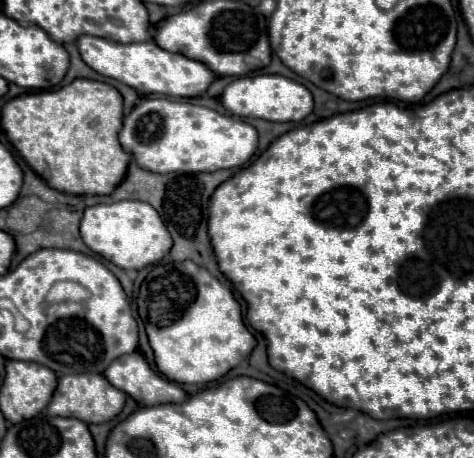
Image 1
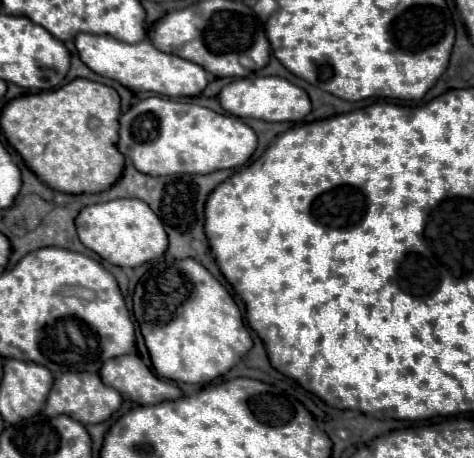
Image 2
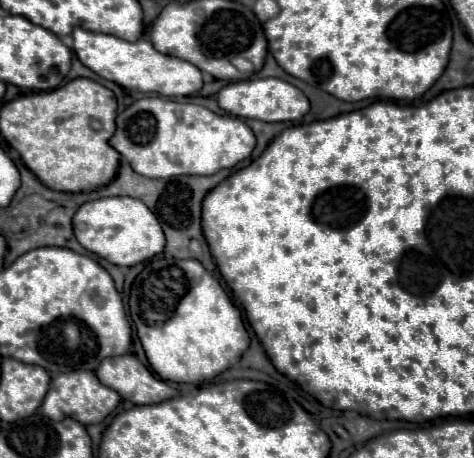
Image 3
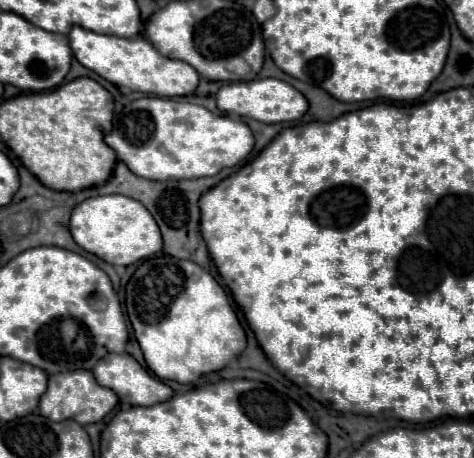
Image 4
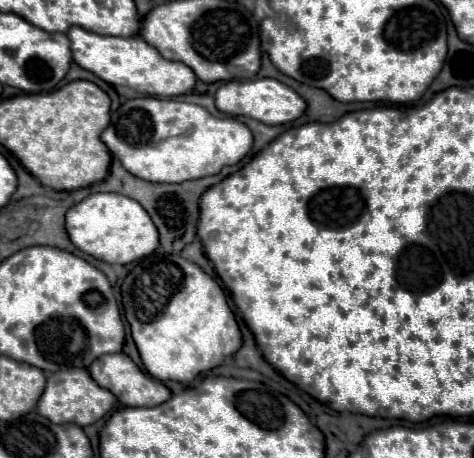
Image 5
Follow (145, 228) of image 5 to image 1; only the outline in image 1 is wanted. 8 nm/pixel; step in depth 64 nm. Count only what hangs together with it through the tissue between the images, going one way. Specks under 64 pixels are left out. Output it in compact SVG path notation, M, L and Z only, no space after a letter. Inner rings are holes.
M120 200L86 208L80 220L80 236L92 252L124 270L140 270L148 264L154 264L172 248L172 238L158 212L140 200Z

